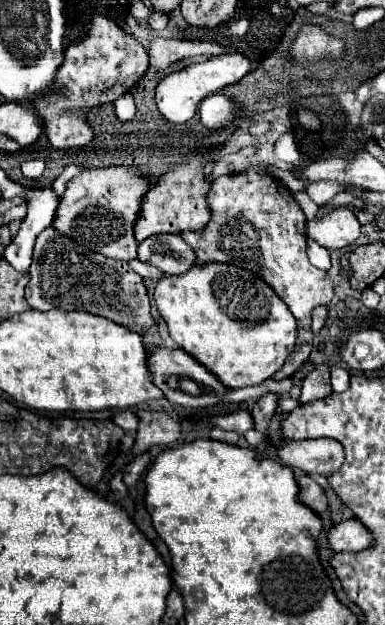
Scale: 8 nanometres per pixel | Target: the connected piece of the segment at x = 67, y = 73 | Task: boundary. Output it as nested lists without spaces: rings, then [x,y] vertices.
[[[92,16],[86,30],[88,36],[82,42],[68,46],[64,64],[56,72],[58,94],[50,94],[48,98],[40,98],[40,102],[36,102],[36,114],[42,118],[46,136],[58,150],[86,146],[94,138],[94,130],[86,120],[88,112],[126,94],[148,70],[148,54],[144,46],[134,36],[118,28],[116,22],[104,16]]]

